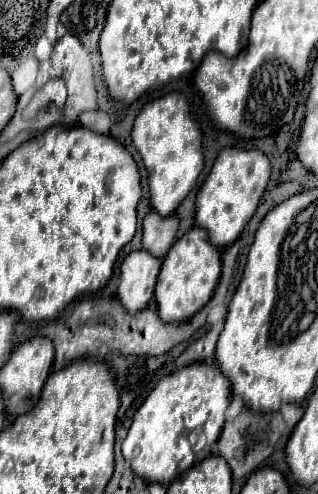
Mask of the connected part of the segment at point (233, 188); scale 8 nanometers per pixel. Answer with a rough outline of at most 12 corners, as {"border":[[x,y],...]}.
{"border":[[224,148],[196,194],[198,228],[230,246],[270,180],[260,150]]}

